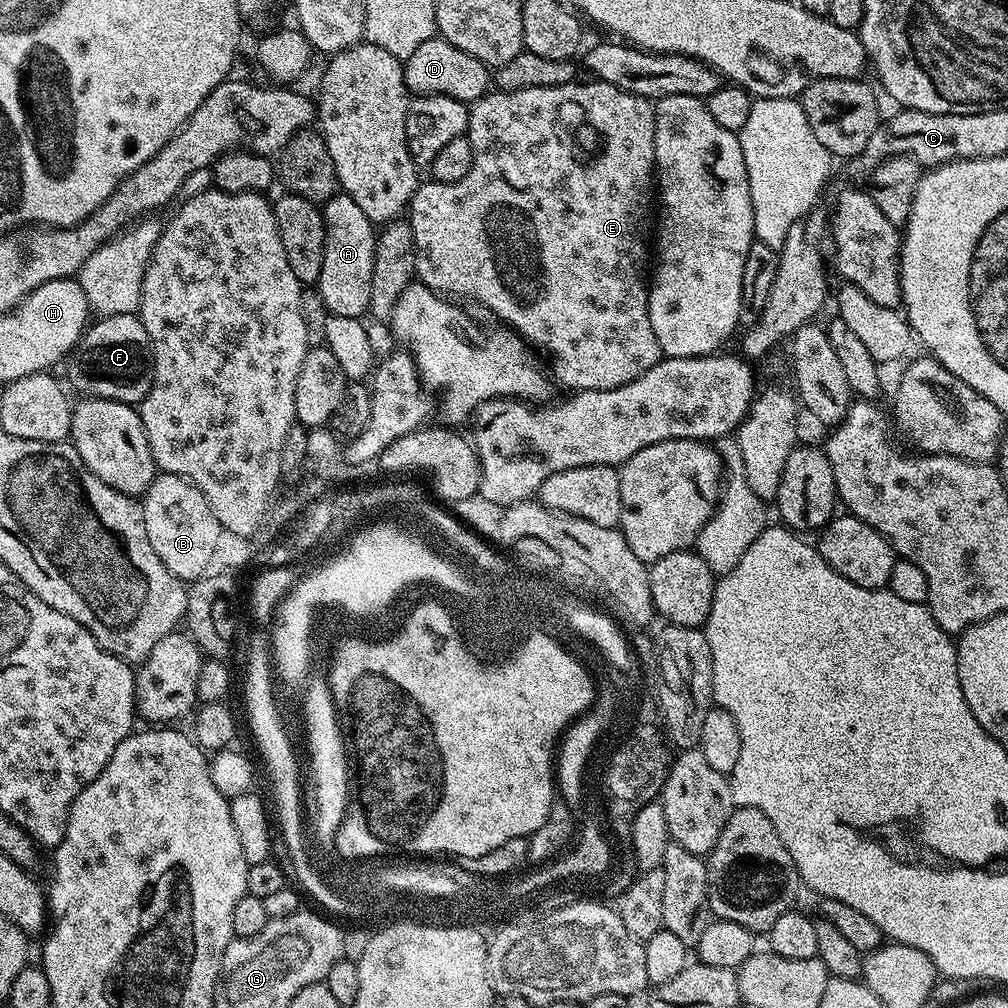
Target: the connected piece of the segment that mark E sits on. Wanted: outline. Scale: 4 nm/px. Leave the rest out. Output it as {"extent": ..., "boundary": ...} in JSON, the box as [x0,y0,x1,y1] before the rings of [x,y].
{"extent":[410,82,662,392],"boundary":[[[573,82],[562,86],[542,86],[541,88],[527,88],[526,90],[514,90],[513,92],[502,92],[499,90],[489,90],[480,97],[479,100],[471,101],[468,110],[468,130],[467,137],[470,146],[474,150],[474,162],[470,166],[470,174],[453,184],[438,184],[435,182],[421,183],[414,195],[410,205],[410,223],[414,234],[414,246],[416,247],[416,274],[415,279],[419,283],[425,284],[432,292],[438,292],[448,298],[461,296],[464,300],[473,300],[476,304],[481,304],[488,312],[493,312],[497,316],[501,325],[507,326],[516,335],[524,337],[533,349],[541,348],[544,352],[549,352],[553,356],[551,375],[557,385],[565,384],[571,390],[582,392],[605,392],[611,388],[622,386],[626,382],[634,382],[650,366],[657,364],[662,359],[662,353],[658,346],[658,338],[654,338],[654,326],[650,326],[650,310],[648,309],[648,289],[650,287],[650,229],[654,224],[654,169],[656,166],[656,155],[654,154],[654,130],[656,129],[656,113],[653,101],[630,94],[626,90],[618,90],[618,86],[601,84],[599,82],[588,82],[592,84],[580,84]]]}

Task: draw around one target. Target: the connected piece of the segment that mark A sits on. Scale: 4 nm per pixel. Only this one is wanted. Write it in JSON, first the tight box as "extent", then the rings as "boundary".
{"extent":[318,194,377,317],"boundary":[[[337,194],[322,206],[326,250],[322,258],[322,274],[318,291],[328,313],[334,316],[363,317],[370,306],[370,290],[374,274],[377,229],[372,220],[362,214],[354,198]]]}

